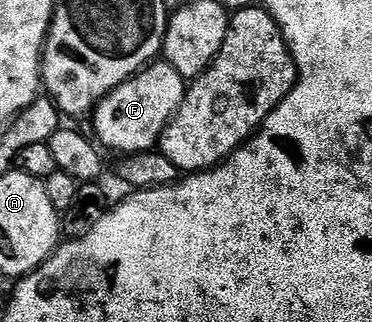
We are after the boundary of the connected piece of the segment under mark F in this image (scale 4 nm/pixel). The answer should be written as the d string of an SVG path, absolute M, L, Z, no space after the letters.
M165 60L155 61L145 70L139 70L95 108L92 121L98 133L97 141L107 151L115 150L121 156L153 151L164 128L180 108L187 89L187 79L182 78L180 72L176 72L176 68L169 66Z

